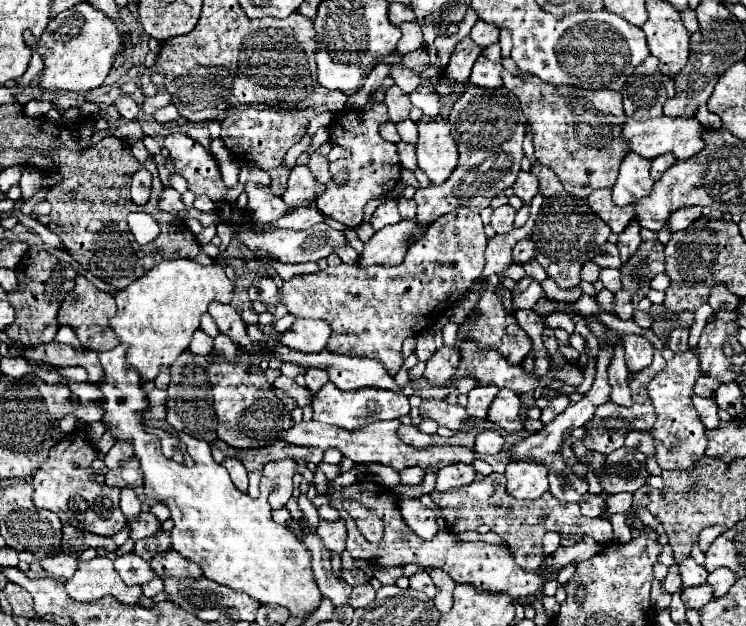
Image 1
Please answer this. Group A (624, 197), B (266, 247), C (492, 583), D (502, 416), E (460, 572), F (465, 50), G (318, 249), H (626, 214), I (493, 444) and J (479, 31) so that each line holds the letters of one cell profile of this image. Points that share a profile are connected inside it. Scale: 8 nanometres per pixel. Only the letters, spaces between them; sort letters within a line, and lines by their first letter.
A
B G
C E
D
F
H
I
J

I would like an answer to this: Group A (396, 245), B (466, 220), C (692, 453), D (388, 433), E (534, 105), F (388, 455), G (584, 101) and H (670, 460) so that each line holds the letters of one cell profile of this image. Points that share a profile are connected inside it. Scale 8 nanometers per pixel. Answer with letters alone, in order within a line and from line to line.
A
B
C H
D F
E G

